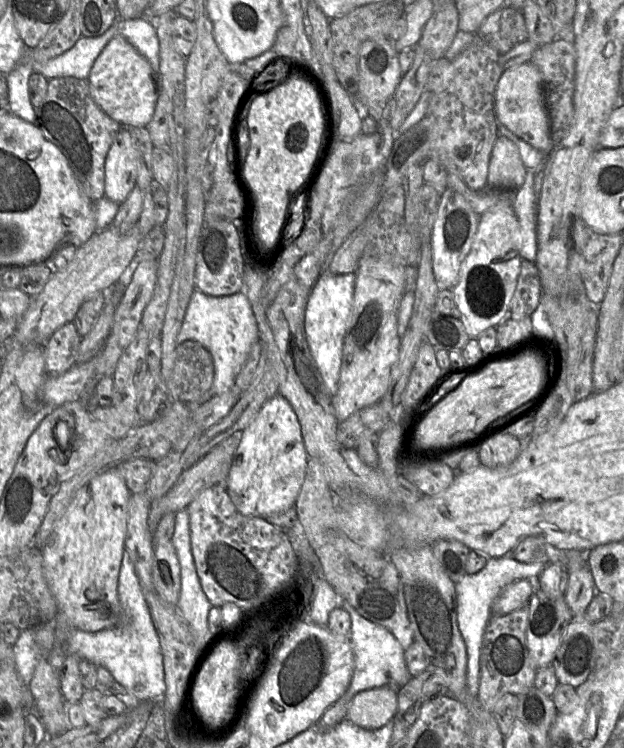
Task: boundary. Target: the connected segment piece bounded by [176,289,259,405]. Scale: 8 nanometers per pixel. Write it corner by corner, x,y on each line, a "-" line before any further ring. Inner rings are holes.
195,289
176,338
176,346
187,340
199,342
205,347
214,363
213,383
201,405
233,387
252,347
259,341
257,322
247,296
240,291
226,296
209,296

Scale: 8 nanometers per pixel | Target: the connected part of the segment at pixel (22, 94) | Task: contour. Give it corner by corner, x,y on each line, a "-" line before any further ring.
25,55
5,77
8,88
8,110
22,120
35,124
35,108
30,102
28,93
28,80
32,73
32,59

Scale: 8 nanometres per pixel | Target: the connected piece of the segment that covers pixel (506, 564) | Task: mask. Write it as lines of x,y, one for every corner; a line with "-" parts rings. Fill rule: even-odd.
512,556
489,558
486,566
480,572
465,575
455,584
458,627
468,654
467,686
470,694
478,696
481,677
482,641
489,619
492,616
492,604
495,598
506,585
516,580
530,577
538,577
539,580
540,574
548,563
548,560
542,560
526,564
516,561

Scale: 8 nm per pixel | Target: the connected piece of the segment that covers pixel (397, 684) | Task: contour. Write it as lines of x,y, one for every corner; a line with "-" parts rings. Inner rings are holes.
339,599
338,607
347,611
351,618
349,638
354,653
354,672
347,693
349,703
362,691
379,687
400,688
406,685
412,676
407,668
405,650
393,634
386,628
363,618
345,600

